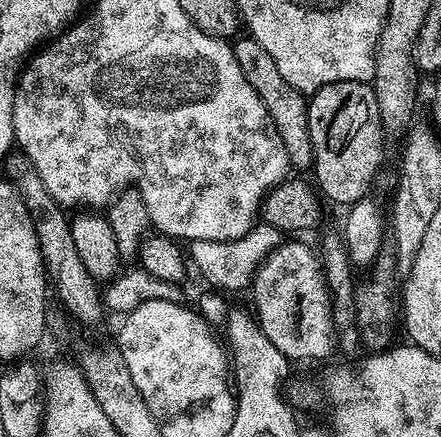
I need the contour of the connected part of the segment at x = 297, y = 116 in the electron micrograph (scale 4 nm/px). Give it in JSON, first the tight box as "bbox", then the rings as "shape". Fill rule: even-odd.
{"bbox":[233,38,315,169],"shape":[[[239,38],[234,41],[233,47],[237,66],[241,66],[241,72],[245,74],[245,78],[249,78],[249,84],[253,86],[253,90],[257,90],[261,102],[265,102],[265,110],[287,151],[288,165],[292,169],[310,169],[315,163],[315,155],[313,142],[309,138],[308,97],[293,86],[289,86],[289,82],[285,82],[281,70],[277,70],[272,56],[265,51],[265,46],[261,46],[261,42],[250,38]]]}

